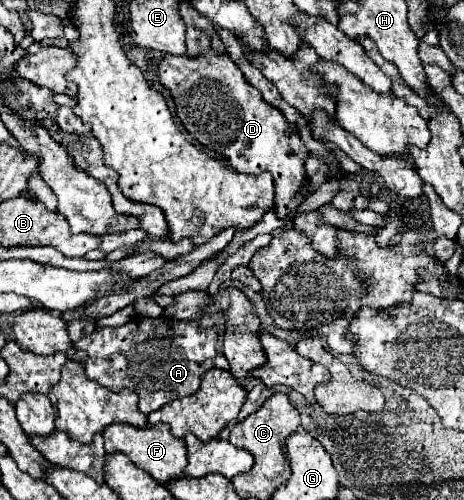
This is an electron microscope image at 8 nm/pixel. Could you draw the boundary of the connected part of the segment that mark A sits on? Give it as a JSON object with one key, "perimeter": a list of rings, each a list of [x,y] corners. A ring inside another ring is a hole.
{"perimeter":[[[144,317],[132,319],[116,329],[98,329],[76,341],[74,347],[88,353],[88,361],[84,363],[88,379],[116,393],[122,389],[138,389],[138,407],[148,415],[166,405],[166,401],[170,403],[190,395],[200,387],[202,375],[214,367],[216,339],[218,333],[214,329],[200,331],[192,321]]]}

